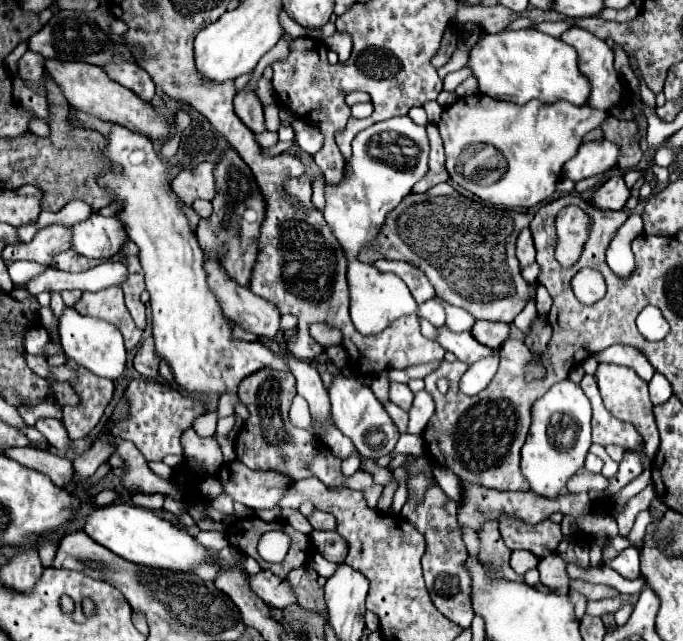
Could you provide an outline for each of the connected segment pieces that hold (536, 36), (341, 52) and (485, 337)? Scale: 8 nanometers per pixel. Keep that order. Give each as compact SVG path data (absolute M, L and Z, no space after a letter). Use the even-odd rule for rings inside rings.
M532 28L486 34L486 38L472 48L468 66L480 82L480 92L496 100L514 104L526 104L530 100L554 104L566 100L584 106L590 98L590 82L578 70L578 54L562 40Z
M336 32L334 36L326 38L326 46L340 56L340 62L346 62L350 56L350 50L352 50L352 38L348 34Z
M478 320L472 328L474 338L484 344L490 346L494 350L498 350L510 336L510 324L506 322L488 322L488 320Z

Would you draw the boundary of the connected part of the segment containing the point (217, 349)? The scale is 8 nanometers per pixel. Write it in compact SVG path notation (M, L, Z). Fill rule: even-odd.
M116 124L102 156L124 168L122 174L108 174L98 182L114 200L124 204L122 212L116 216L124 222L128 238L140 248L146 290L150 292L156 354L170 362L176 382L190 392L222 394L236 390L242 378L264 368L290 372L288 364L264 344L232 338L228 320L206 284L202 268L204 252L186 216L178 208L176 194L166 188L170 184L166 162L158 156L150 138Z

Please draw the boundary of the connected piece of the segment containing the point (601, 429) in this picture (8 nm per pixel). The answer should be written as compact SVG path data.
M584 376L580 382L580 388L588 396L592 404L592 442L598 442L602 446L608 444L620 444L626 451L636 452L640 456L643 468L650 468L652 463L644 454L644 445L641 436L630 426L624 424L622 420L616 420L602 404L596 378L594 376Z

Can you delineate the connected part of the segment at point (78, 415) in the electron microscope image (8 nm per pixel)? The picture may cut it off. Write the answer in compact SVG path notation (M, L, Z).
M66 358L66 364L72 366L76 378L70 382L80 402L76 406L64 406L64 426L70 432L70 440L84 438L100 422L108 402L112 400L114 384L108 378L100 378L90 370L78 366L74 360Z

